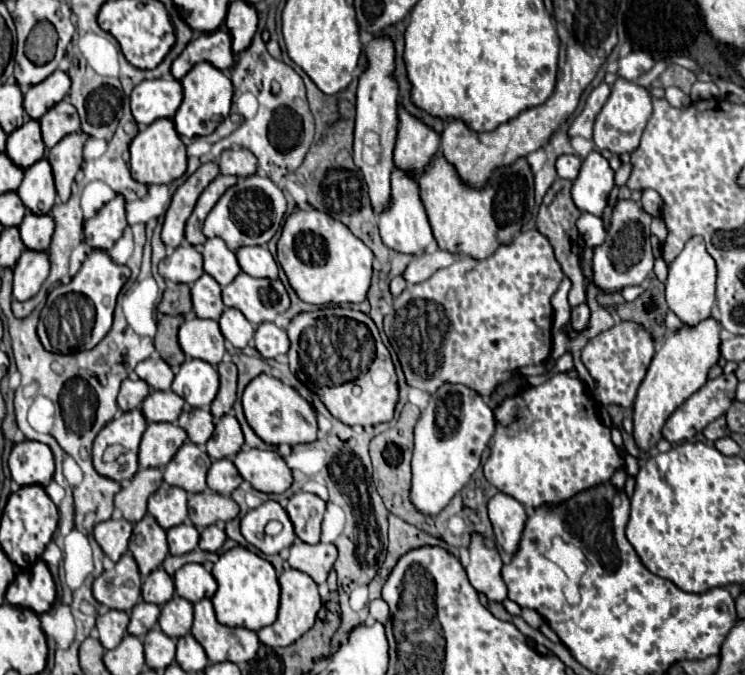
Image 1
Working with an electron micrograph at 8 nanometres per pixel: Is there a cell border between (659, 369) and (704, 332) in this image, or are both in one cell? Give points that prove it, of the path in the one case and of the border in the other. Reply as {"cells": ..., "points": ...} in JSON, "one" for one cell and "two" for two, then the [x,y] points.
{"cells":"one","points":[[681,349]]}

